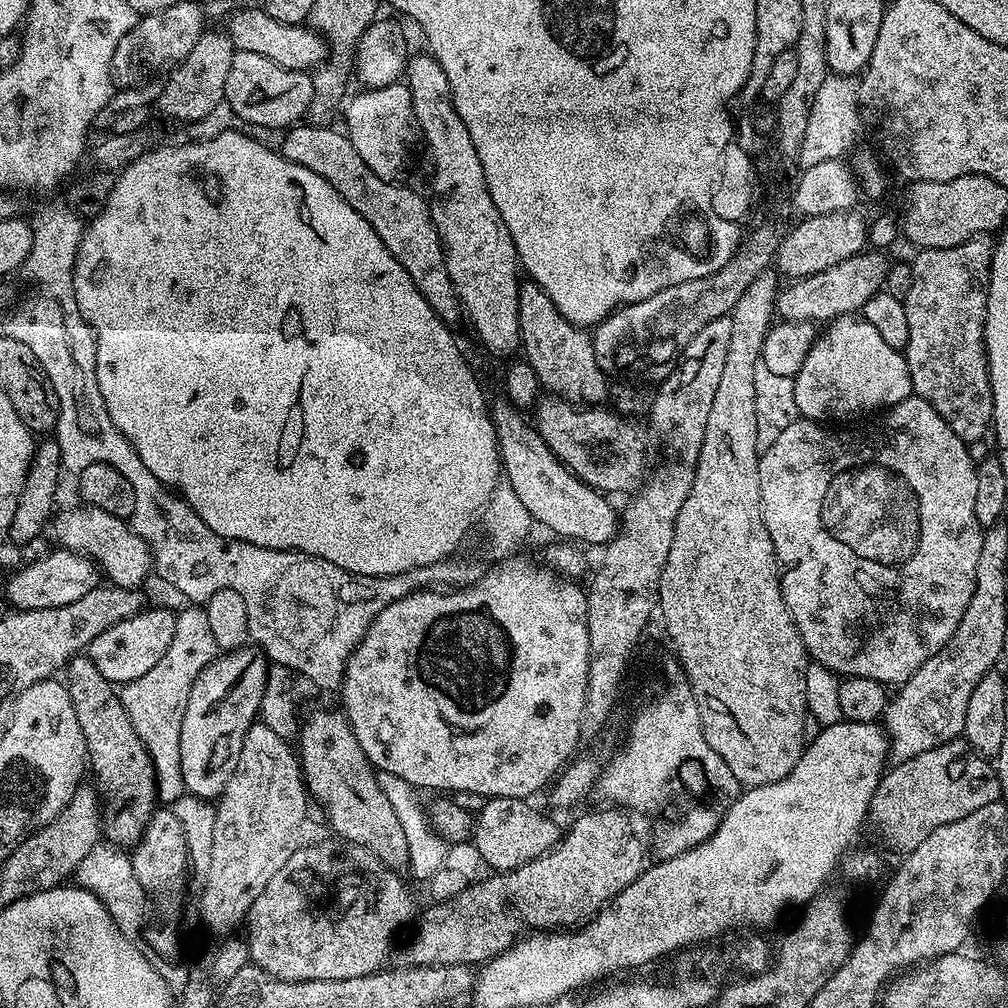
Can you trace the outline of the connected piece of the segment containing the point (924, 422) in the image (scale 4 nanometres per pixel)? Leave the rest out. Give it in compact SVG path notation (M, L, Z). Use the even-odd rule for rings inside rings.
M915 394L907 396L902 402L892 405L883 413L883 416L884 421L877 428L870 429L869 432L831 432L828 429L831 427L825 426L823 423L798 418L793 424L786 426L786 430L782 430L782 434L778 434L778 438L774 438L774 442L770 447L763 449L758 478L760 479L760 501L762 502L762 514L766 522L766 530L770 530L770 538L776 551L776 559L782 569L779 573L780 593L786 602L792 621L796 624L796 629L802 638L804 649L808 652L809 657L815 663L826 666L841 678L857 676L858 678L873 679L885 686L892 686L892 684L893 686L899 686L910 679L931 656L938 654L938 650L942 650L942 646L946 646L946 642L954 634L954 630L958 630L958 622L962 622L962 614L966 614L966 602L970 602L970 594L974 594L974 574L978 570L978 554L982 554L984 532L978 521L975 520L974 498L977 495L977 465L970 458L969 445L965 444L962 438L958 438L958 434L954 434L954 430L950 430L950 426L940 417L938 410L934 410L934 406L930 406L930 402L926 402L922 397ZM874 450L876 450L878 462L886 464L886 466L892 466L896 472L900 472L904 476L904 494L914 494L910 498L904 498L902 504L894 504L894 510L910 510L910 514L914 516L914 522L916 522L912 538L908 538L908 554L902 548L906 538L898 538L896 554L890 556L890 558L884 558L884 560L872 558L870 552L866 552L866 542L862 542L862 546L858 546L856 550L854 550L854 542L852 542L852 546L846 544L844 538L848 538L848 532L842 532L842 538L828 538L826 532L820 532L820 522L816 522L820 518L814 518L814 508L816 506L820 508L820 496L824 494L826 482L830 478L828 464L832 464L832 454L838 452L838 460L842 458L844 464L850 464L850 462L858 462L860 458L870 458L870 452L874 452Z

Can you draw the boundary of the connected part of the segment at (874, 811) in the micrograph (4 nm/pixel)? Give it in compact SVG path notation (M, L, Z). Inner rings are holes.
M957 738L946 742L942 746L938 746L934 750L926 750L926 754L918 754L906 762L889 767L884 775L880 777L880 785L874 790L874 798L868 807L867 823L870 825L870 828L872 824L873 830L876 831L878 835L884 836L885 842L888 843L890 847L897 848L900 854L907 854L913 852L921 842L926 842L926 838L930 838L930 834L934 834L934 830L938 830L938 826L946 826L950 822L958 822L958 818L966 818L966 814L974 814L974 810L982 810L982 806L995 804L1000 799L1000 779L996 776L993 761L989 759L989 757L982 756L976 752L975 749L968 744L967 740Z

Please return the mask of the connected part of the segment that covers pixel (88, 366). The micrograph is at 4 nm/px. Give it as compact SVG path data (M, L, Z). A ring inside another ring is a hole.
M53 306L52 312L48 312L46 318L39 316L32 320L7 321L7 335L18 338L18 342L26 342L30 350L38 358L40 369L50 378L53 386L74 386L72 396L82 398L82 386L84 386L84 398L94 398L98 388L98 374L96 373L96 338L91 328L79 318L73 318L69 322L66 317L66 309L62 306Z

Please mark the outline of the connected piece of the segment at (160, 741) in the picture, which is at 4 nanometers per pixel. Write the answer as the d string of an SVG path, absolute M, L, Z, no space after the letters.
M181 611L176 619L174 640L158 662L158 666L154 666L147 674L142 674L142 678L119 689L121 704L153 760L157 795L161 805L175 805L175 800L180 795L185 795L180 749L182 718L186 714L190 692L198 674L202 674L204 667L216 659L218 651L219 648L208 626L206 612Z

